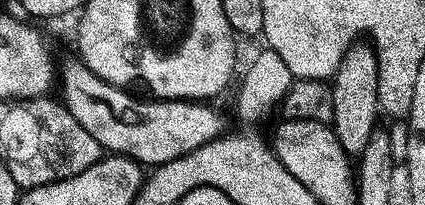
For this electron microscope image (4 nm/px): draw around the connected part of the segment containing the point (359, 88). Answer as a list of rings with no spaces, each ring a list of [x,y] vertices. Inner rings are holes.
[[[359,42],[350,49],[340,70],[332,78],[334,89],[334,122],[333,130],[336,138],[340,138],[340,146],[351,158],[361,157],[368,146],[372,134],[378,124],[378,54],[369,43]]]

